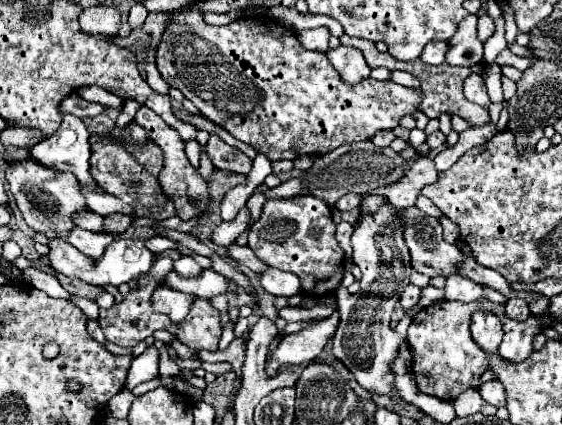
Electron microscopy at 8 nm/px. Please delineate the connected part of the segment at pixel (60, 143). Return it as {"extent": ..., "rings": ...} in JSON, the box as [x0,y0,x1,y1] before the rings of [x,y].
{"extent":[31,113,107,195],"rings":[[[67,113],[63,117],[63,123],[61,127],[57,129],[57,133],[53,133],[49,139],[37,143],[31,147],[31,159],[37,161],[39,165],[43,167],[49,167],[49,169],[55,169],[57,173],[73,173],[89,191],[93,193],[101,193],[101,195],[107,195],[107,191],[93,181],[91,177],[91,171],[89,171],[89,157],[91,157],[91,145],[89,145],[89,131],[85,129],[83,121],[71,113]]]}

